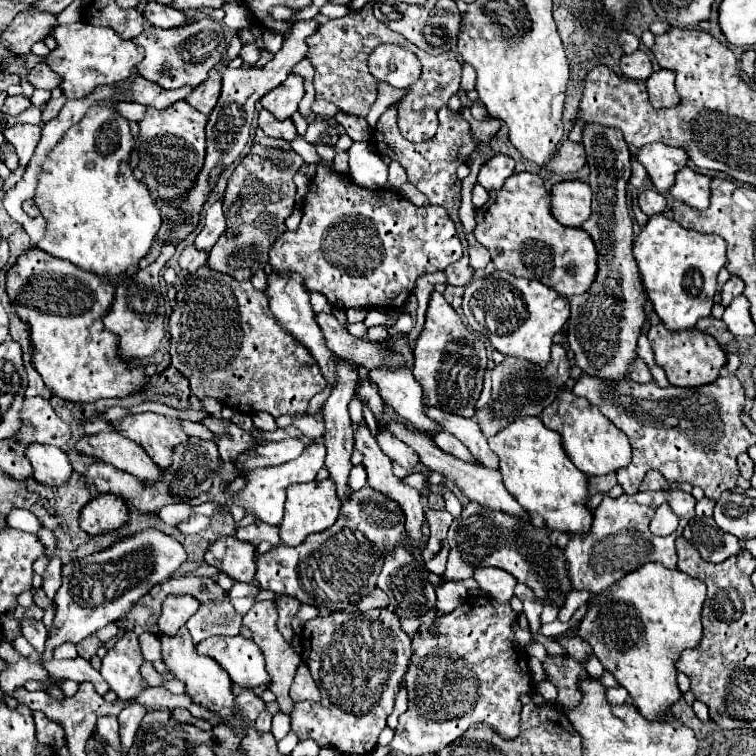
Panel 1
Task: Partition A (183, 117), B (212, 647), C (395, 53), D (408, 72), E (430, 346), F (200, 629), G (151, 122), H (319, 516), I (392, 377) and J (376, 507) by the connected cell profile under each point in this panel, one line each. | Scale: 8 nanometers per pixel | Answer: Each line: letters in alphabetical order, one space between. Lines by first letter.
A G
B
C D
E
F
H
I
J

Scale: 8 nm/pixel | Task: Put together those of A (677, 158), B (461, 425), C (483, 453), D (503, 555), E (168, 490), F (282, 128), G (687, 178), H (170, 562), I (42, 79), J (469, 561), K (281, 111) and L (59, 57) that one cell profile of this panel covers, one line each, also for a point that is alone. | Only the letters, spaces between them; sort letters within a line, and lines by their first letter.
A
B C
D J
E
F
G
H
I
K
L

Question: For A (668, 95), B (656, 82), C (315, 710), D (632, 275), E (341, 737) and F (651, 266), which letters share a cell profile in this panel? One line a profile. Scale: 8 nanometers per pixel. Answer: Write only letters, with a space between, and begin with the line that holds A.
A B
C E
D
F

